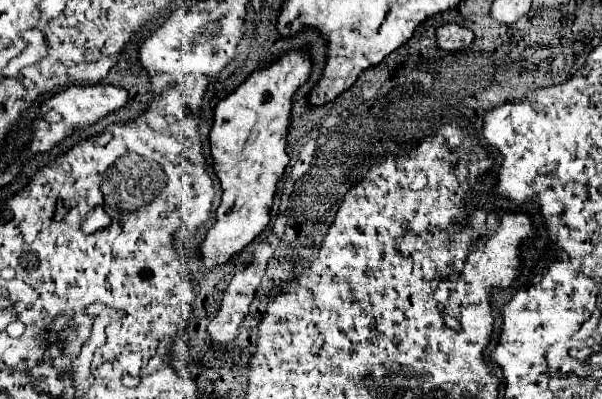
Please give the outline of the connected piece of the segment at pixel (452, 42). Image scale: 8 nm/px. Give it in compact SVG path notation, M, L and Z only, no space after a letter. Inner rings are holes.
M445 23L437 29L437 43L445 51L459 51L467 49L473 41L473 31L457 25L457 23Z

